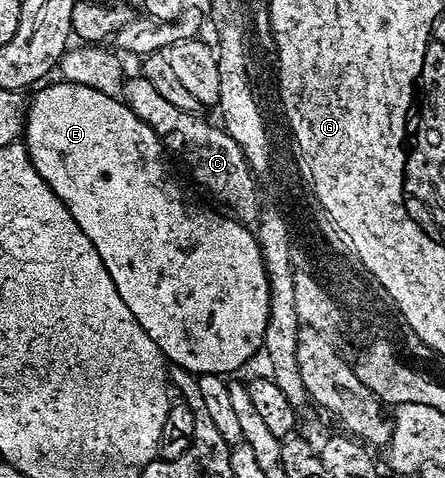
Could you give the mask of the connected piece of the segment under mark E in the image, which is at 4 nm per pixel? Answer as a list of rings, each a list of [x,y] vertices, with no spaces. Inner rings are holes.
[[[47,83],[42,86],[47,86],[47,88],[39,87],[33,93],[35,96],[29,97],[24,125],[26,153],[30,155],[32,166],[36,166],[40,178],[44,178],[44,182],[48,182],[48,186],[54,191],[56,198],[60,198],[60,202],[64,202],[64,206],[72,214],[72,218],[76,218],[80,230],[84,230],[84,234],[88,234],[92,246],[96,246],[96,254],[100,254],[100,262],[104,262],[120,298],[124,298],[124,306],[128,306],[131,320],[137,322],[138,327],[144,330],[144,334],[154,340],[155,349],[161,352],[163,357],[175,368],[183,368],[195,374],[203,372],[227,374],[226,372],[236,371],[241,364],[249,365],[255,354],[258,353],[258,347],[262,344],[268,322],[268,306],[270,305],[266,263],[258,245],[257,235],[253,231],[249,232],[238,221],[241,219],[235,218],[233,215],[221,216],[220,213],[213,212],[210,208],[202,209],[197,208],[194,204],[189,204],[185,194],[182,193],[181,186],[173,184],[166,177],[166,164],[162,161],[164,145],[160,137],[154,133],[152,126],[143,122],[117,95],[109,96],[86,85],[59,83]]]

